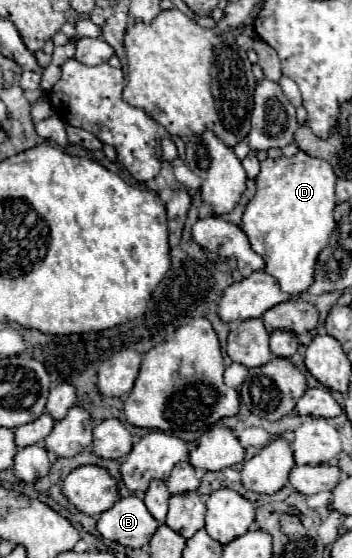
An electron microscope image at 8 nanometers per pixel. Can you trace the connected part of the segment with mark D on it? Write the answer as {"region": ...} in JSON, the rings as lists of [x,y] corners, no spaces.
{"region":[[[306,152],[292,158],[266,158],[256,176],[256,194],[242,214],[242,230],[256,254],[266,262],[264,272],[274,276],[290,296],[300,296],[314,282],[318,254],[328,246],[334,222],[336,174],[332,166]]]}

